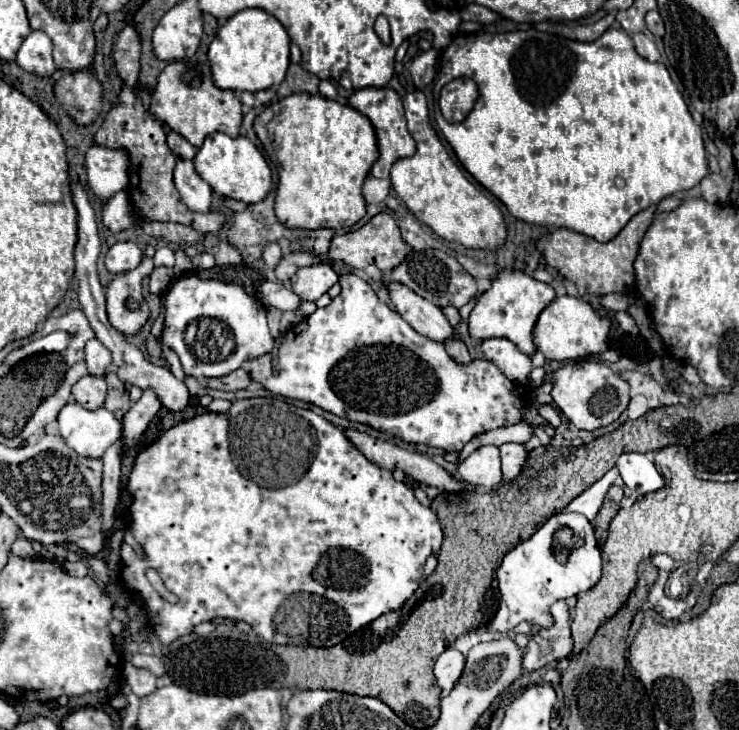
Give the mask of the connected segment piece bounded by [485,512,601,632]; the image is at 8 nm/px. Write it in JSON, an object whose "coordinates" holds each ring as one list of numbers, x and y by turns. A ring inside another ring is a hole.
{"coordinates":[[559,512,553,514,537,532,519,542,513,550,509,550,497,568,497,580,501,590,501,602,495,612,495,616,485,624,485,630,491,632,509,632,521,622,531,622,537,628,549,628,555,624,553,616,549,614,549,608,553,602,569,596,577,596,579,592,585,592,593,588,601,578,601,550,593,532,591,522,577,512],[571,526,577,528,577,536,585,536,585,546,579,550,573,550,567,556,565,564,559,564,551,552,553,544,553,532,557,528]]}

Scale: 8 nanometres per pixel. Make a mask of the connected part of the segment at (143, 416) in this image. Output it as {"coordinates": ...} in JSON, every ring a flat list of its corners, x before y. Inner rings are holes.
{"coordinates":[[145,390,143,396,125,412,125,416,123,416,123,430,121,430,123,458,133,452,135,444,139,442,141,434,145,432,147,424,151,422,151,418,157,414,159,408,161,408,161,402,155,396,155,392,147,392]]}

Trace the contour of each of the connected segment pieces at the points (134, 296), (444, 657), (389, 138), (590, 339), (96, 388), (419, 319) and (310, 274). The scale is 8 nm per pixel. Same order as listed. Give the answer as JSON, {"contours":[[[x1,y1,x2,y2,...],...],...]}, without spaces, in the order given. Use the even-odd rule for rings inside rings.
{"contours":[[[145,256,141,266,117,276,107,288,107,314,113,328,135,336,149,320,149,306,141,292,141,280,153,270,153,258]],[[453,646,445,648,445,652,437,658,435,676,445,694,457,684,459,676,463,674,463,668,465,668,465,656,459,650,455,650]],[[387,86,385,88,363,88,363,90,357,90,349,96,349,106,355,108,357,112,361,112,363,116,367,116,375,128,375,134,377,134,379,158,373,162,371,174,375,178,389,178,389,170,395,160,415,154,415,140,411,138,409,130,407,130,403,102,401,102,399,94]],[[565,294,561,298,555,298,539,314,535,328,533,328,533,342,535,342,537,350,543,352,543,356,547,360,565,362,565,360,575,360,579,356,605,352,609,328,611,328,611,322,607,318,599,316,587,302,583,302,581,298]],[[83,376,75,386,73,386,73,400,85,406,87,410,97,410,103,406,107,396,107,384,105,378,97,376]],[[389,282,387,292,391,302,395,304,395,310,401,314,403,320,407,320,419,334,445,342,455,334,455,330,449,326,447,318,443,316,441,308,413,292,401,282]],[[321,262,321,264,313,264,313,266,305,266,299,268,297,274,291,278,293,290,301,300,311,300,315,302,317,298,321,298,335,282,339,280,337,272,331,268,331,264]]]}

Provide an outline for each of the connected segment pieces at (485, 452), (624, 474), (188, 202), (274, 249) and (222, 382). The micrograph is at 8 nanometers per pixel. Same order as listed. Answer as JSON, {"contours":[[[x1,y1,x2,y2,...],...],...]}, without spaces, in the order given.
{"contours":[[[481,446,459,464,461,476,473,486,497,488,503,482,497,446]],[[641,452,621,454,617,460,617,468,625,486,637,494,649,494,663,488,665,478,659,476,653,460]],[[177,160,175,166,175,186,179,190,181,200,193,212,209,212,211,208,211,186,195,172,191,160]],[[269,244,263,252,263,260,267,262,269,268,275,268,281,262,281,246,279,244]],[[239,368,227,376,221,376,221,378,211,378,209,380,209,386,211,388,217,388,217,390,231,390,231,392,237,392,241,388,247,388,251,384,251,376,247,370]]]}

